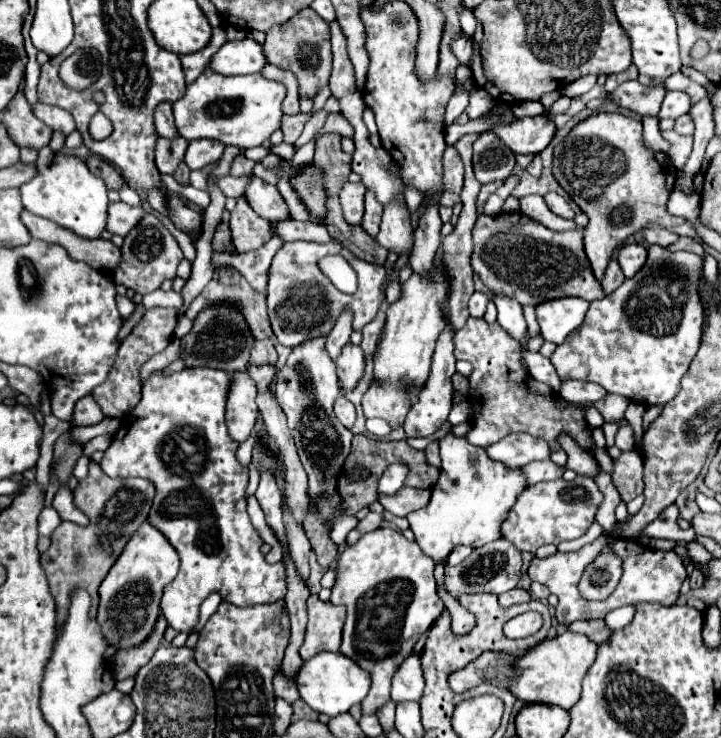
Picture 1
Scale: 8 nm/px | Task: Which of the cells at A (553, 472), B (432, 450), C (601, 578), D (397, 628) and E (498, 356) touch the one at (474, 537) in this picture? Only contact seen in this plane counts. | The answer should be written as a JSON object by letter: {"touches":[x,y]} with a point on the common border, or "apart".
{"A":{"touches":[523,476]},"B":{"touches":[439,454]},"C":"apart","D":{"touches":[424,552]},"E":{"touches":[473,443]}}

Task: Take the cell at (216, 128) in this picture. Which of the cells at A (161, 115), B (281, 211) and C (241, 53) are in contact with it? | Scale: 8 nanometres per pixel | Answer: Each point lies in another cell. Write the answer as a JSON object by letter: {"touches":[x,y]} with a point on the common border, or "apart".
{"A":{"touches":[174,121]},"B":"apart","C":{"touches":[231,75]}}

